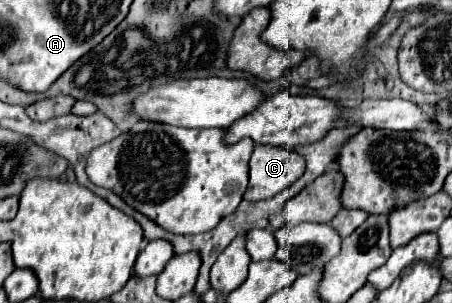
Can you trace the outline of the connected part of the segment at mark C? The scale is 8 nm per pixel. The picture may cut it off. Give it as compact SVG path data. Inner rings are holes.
M256 145L250 159L250 185L246 191L248 201L274 197L302 177L306 161L294 149Z

